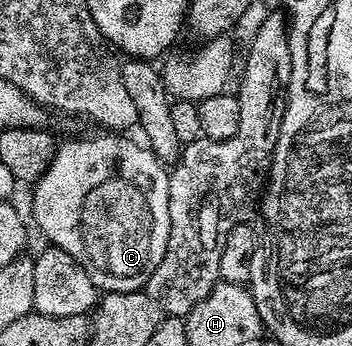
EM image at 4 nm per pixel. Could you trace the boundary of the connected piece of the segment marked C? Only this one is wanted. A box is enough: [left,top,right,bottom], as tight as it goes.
[33,131,170,293]

